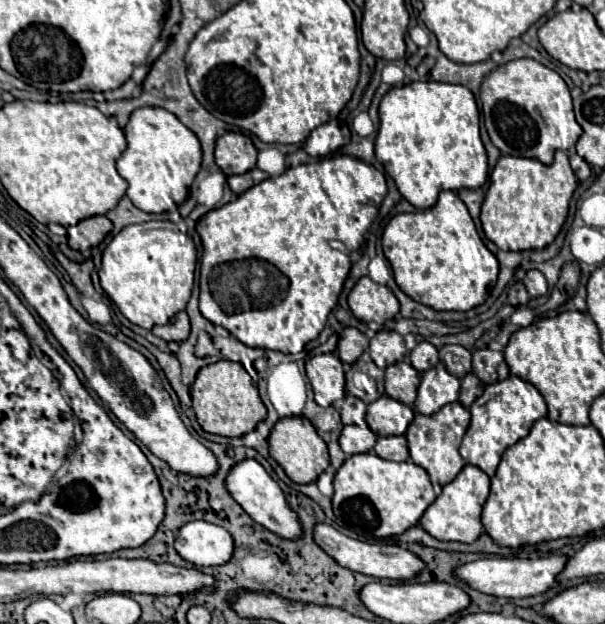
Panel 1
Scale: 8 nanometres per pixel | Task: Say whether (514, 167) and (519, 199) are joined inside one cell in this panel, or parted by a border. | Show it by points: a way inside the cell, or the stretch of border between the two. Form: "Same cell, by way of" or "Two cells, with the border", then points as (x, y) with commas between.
Same cell, by way of (527, 194)

